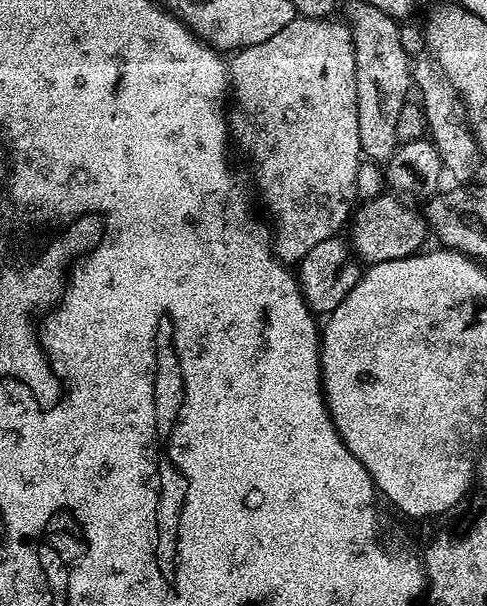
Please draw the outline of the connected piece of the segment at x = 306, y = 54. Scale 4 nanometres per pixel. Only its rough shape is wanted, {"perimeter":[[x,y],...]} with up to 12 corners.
{"perimeter":[[348,23],[228,61],[229,135],[293,266],[350,223]]}

